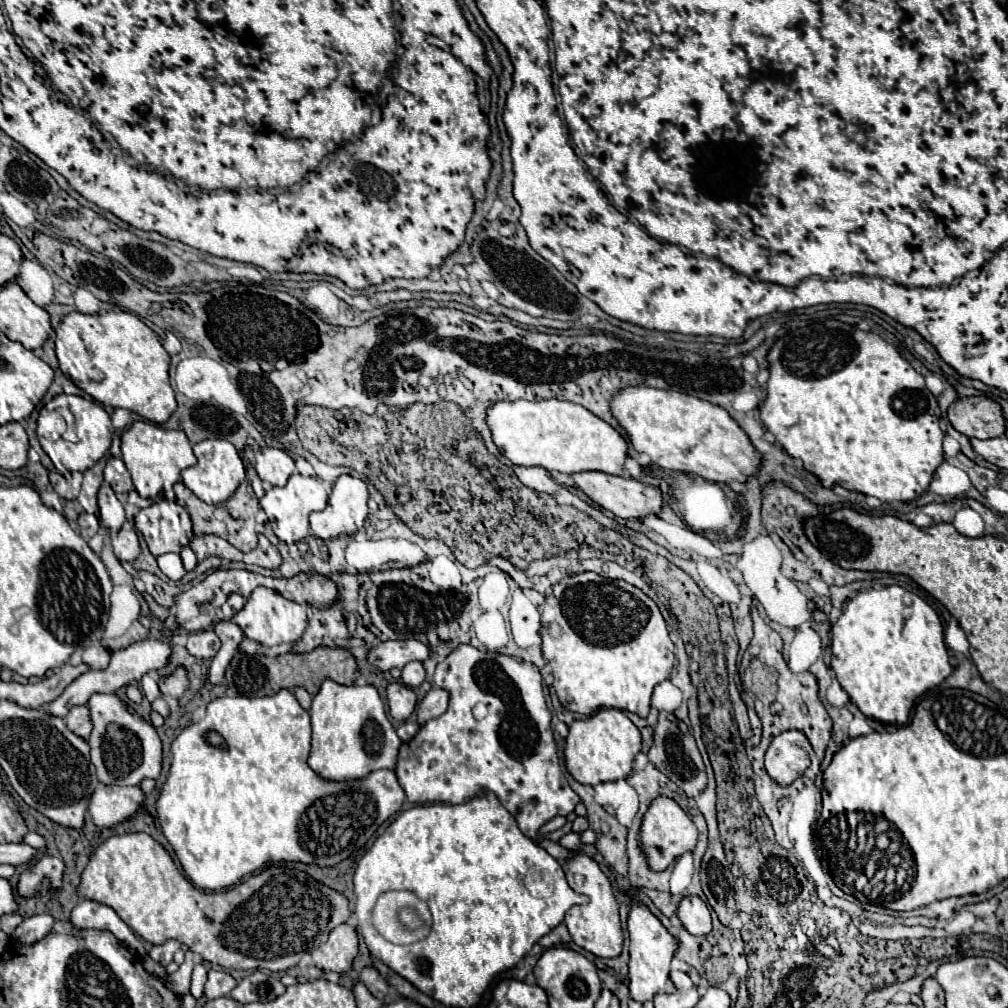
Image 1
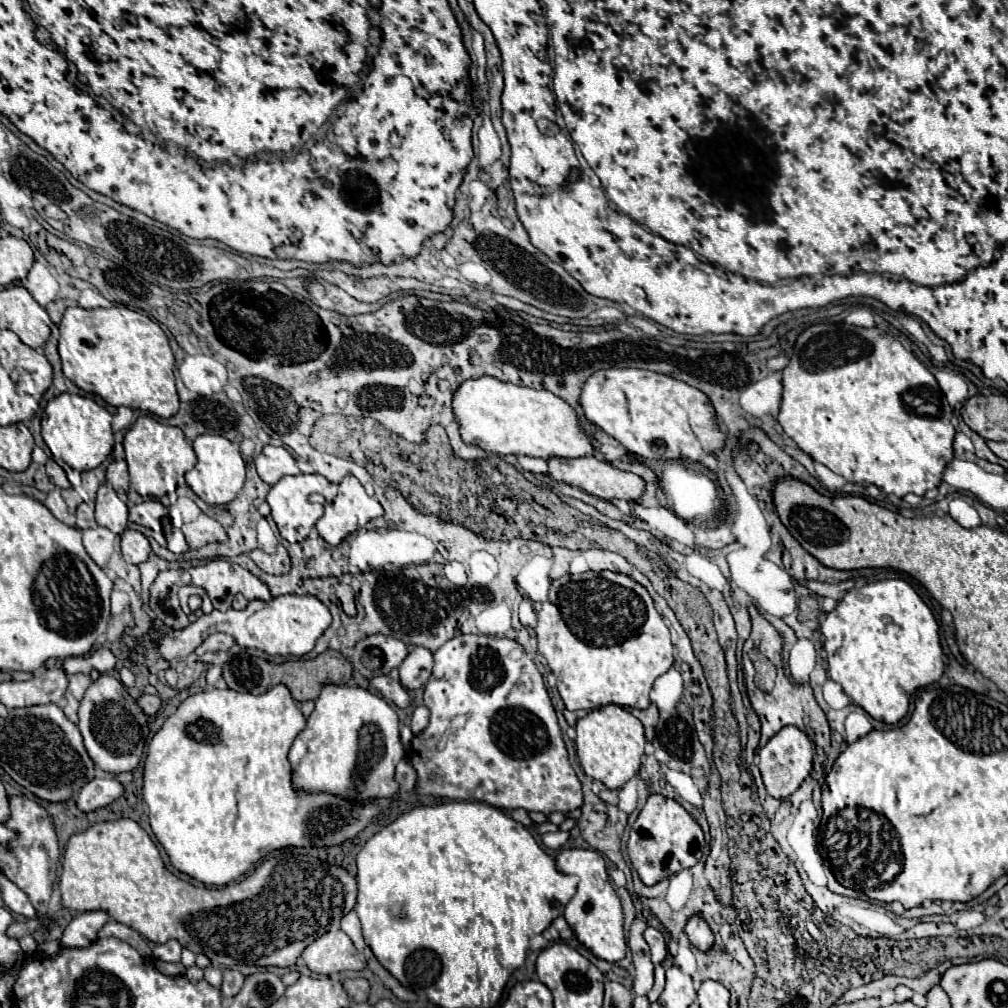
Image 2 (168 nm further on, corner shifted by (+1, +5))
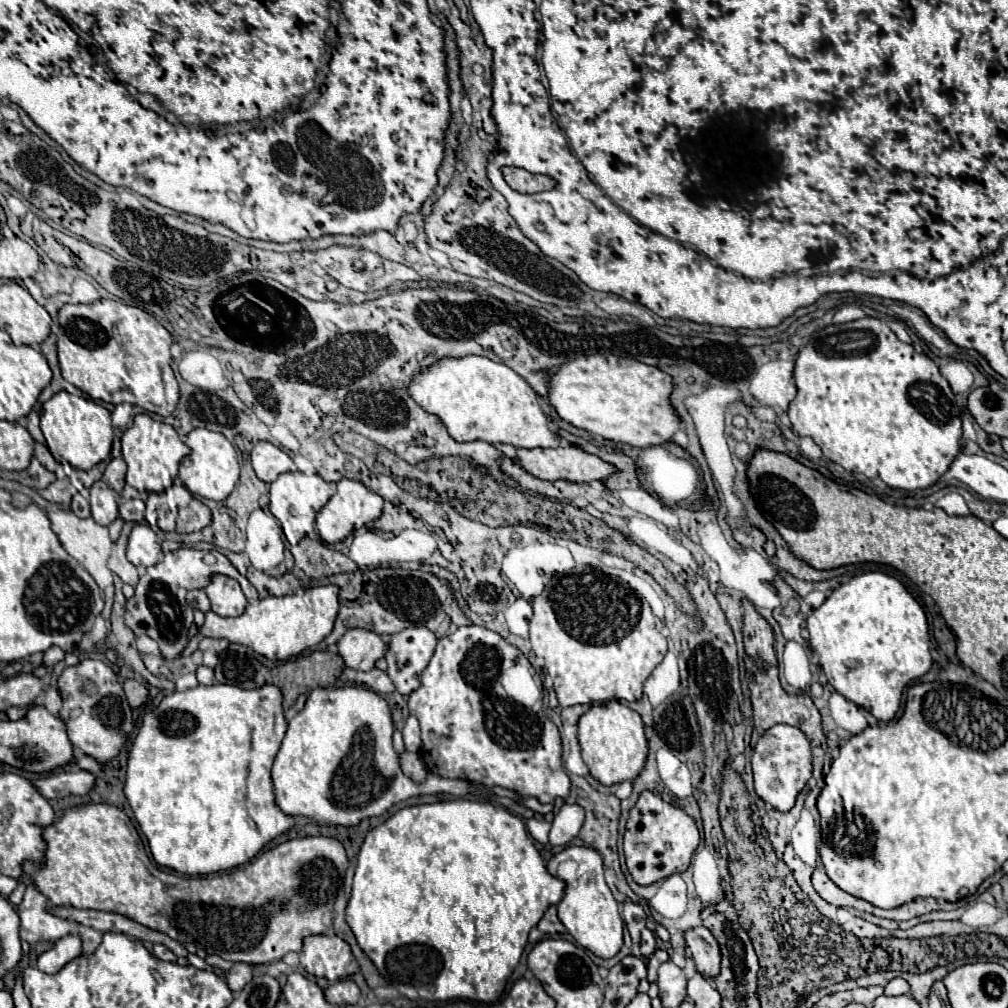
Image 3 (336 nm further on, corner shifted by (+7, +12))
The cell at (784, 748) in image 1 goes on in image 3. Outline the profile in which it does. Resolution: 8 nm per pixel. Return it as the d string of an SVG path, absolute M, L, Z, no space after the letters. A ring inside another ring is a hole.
M789 724L771 726L753 748L753 776L755 776L755 792L761 800L769 802L775 810L787 812L793 808L797 794L805 788L811 776L811 744L807 736Z

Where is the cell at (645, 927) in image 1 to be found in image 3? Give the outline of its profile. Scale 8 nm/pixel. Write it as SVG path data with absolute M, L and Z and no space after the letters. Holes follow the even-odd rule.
M643 928L643 932L641 932L641 956L651 956L653 952L657 950L657 938L655 938L655 934L649 930L649 928Z

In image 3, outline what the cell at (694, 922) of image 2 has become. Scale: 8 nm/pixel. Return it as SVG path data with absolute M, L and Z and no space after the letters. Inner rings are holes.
M689 928L685 932L685 942L687 942L691 956L697 962L697 970L705 978L717 976L721 970L719 968L721 954L719 954L719 944L713 938L713 934L707 928Z

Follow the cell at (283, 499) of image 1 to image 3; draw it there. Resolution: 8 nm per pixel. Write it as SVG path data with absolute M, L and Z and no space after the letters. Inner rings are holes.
M285 472L269 486L269 510L281 522L285 538L289 544L297 544L303 536L315 532L315 514L321 506L336 492L336 483L325 482L319 474L303 474L303 472Z

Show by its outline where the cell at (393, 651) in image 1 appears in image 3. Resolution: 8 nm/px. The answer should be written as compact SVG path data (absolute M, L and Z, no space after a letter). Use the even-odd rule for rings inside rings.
M363 628L347 630L337 646L339 656L345 660L345 666L355 670L371 670L387 650L387 642L379 634Z

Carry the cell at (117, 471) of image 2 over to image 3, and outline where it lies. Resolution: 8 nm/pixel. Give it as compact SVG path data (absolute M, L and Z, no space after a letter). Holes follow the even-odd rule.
M117 458L117 460L111 460L111 462L107 464L101 480L103 480L107 486L111 486L115 492L121 492L123 486L125 486L125 472L127 472L125 462L123 462L121 458Z

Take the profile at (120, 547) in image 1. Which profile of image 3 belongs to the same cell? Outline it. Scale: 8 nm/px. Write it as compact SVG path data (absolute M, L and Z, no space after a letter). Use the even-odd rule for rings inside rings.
M135 524L127 542L129 562L133 562L135 566L151 566L159 562L161 556L163 552L155 532L145 524Z

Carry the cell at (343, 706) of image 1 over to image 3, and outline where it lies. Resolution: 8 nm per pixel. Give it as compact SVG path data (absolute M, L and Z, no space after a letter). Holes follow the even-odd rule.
M341 686L341 688L315 688L309 692L305 708L289 720L287 734L283 744L275 756L275 764L271 770L275 800L285 814L293 816L309 816L317 822L327 824L341 824L353 826L363 818L381 816L393 804L419 796L419 794L455 794L467 796L475 794L479 798L489 798L491 792L475 788L471 782L465 780L445 780L437 774L429 774L425 782L413 782L407 778L397 762L397 754L393 752L391 736L393 736L393 720L389 704L373 690L361 686Z

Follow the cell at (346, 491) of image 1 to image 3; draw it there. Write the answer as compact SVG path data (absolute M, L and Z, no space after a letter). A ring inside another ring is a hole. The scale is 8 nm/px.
M343 478L337 482L337 492L329 498L329 502L317 512L315 524L317 524L317 532L319 536L327 542L327 544L335 544L341 542L347 534L351 534L353 530L361 528L363 524L379 518L383 510L383 498L379 494L375 494L373 490L369 490L367 486L363 486L357 480L349 480Z

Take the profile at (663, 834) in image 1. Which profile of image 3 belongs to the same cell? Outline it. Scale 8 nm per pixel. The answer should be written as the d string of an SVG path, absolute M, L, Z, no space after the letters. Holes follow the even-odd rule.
M641 792L637 804L629 812L623 834L623 854L627 860L627 870L637 884L649 886L671 874L685 872L697 846L699 830L695 820L685 810L665 802L653 792Z

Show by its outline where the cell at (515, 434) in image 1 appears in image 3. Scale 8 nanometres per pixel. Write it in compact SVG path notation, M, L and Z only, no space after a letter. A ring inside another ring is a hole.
M465 356L465 358L443 358L433 364L427 372L421 372L409 386L411 398L427 412L441 418L447 426L449 436L457 442L489 442L489 444L511 444L515 448L553 448L561 444L559 434L551 428L551 418L539 406L535 390L515 374L505 364L497 364L485 356Z

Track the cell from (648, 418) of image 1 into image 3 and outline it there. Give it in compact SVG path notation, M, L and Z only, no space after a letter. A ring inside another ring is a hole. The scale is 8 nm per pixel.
M595 354L595 356L577 358L563 364L549 380L549 400L555 406L557 414L565 422L577 428L583 428L595 436L601 436L613 442L623 442L637 448L649 448L649 446L673 442L675 432L683 424L681 416L675 412L675 406L669 400L673 388L675 388L673 378L667 372L659 370L657 366L647 366L627 356Z

